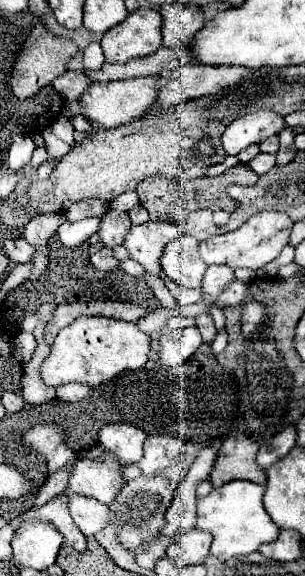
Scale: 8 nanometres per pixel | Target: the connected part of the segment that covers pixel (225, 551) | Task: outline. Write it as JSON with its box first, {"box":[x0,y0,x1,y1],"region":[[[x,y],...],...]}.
{"box":[196,480,280,560],"region":[[[234,480],[234,482],[228,482],[226,486],[214,488],[204,498],[198,498],[196,528],[206,530],[214,536],[212,554],[218,560],[228,560],[232,556],[246,556],[258,550],[258,546],[274,542],[278,538],[280,530],[264,510],[262,494],[264,494],[264,486],[244,482],[244,480]]]}

